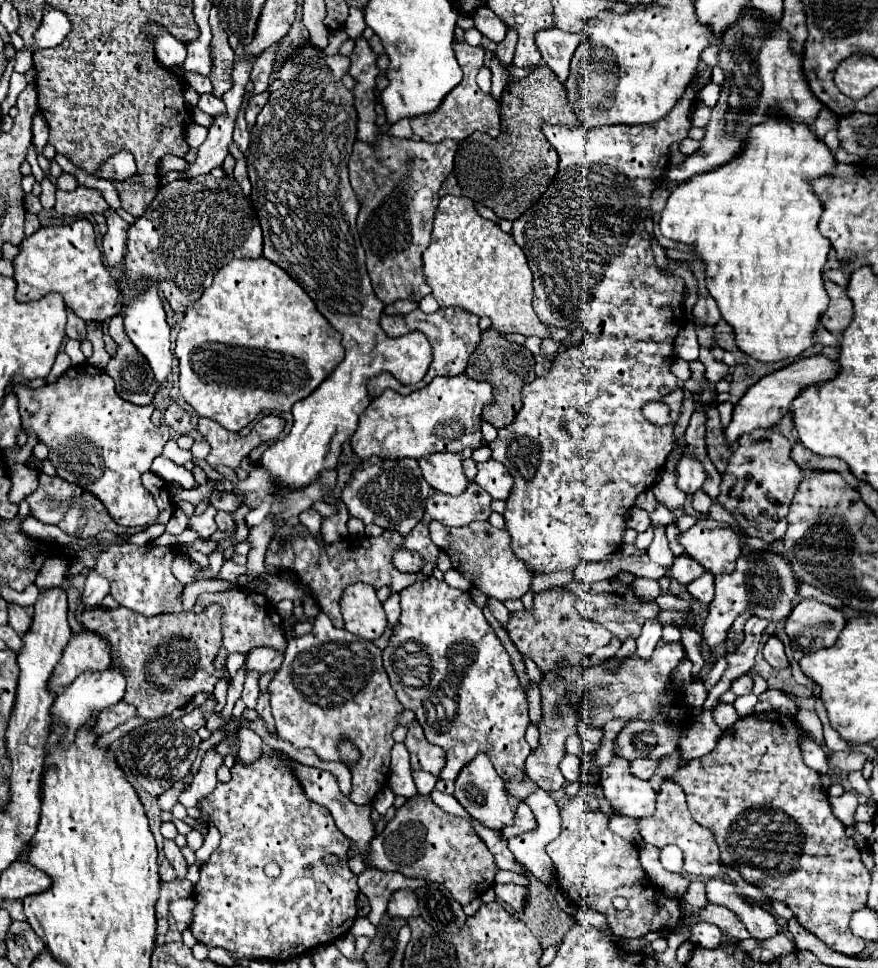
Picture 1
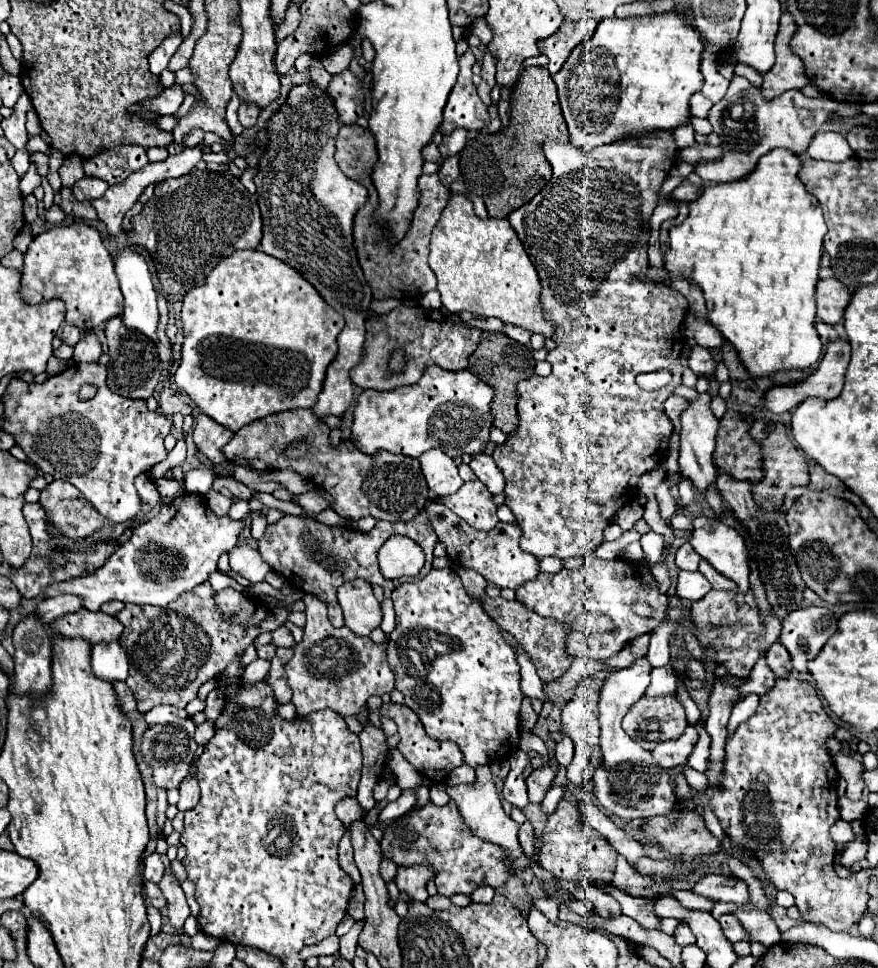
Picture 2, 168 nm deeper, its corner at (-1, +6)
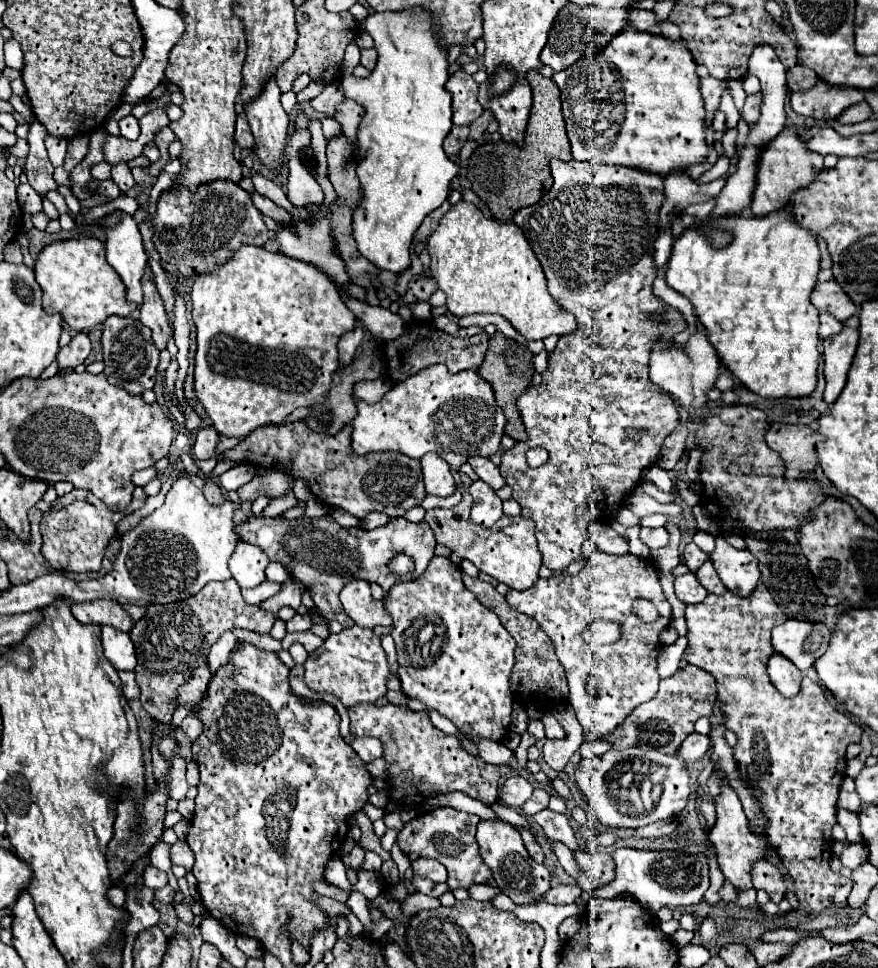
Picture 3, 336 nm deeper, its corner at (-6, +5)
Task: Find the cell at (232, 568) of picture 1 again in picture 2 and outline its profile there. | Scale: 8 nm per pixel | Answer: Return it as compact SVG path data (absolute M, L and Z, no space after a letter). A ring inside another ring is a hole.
M237 544L229 550L229 564L231 570L243 578L247 578L249 582L257 584L263 582L267 572L271 570L271 566L261 558L259 550L251 548L249 544Z

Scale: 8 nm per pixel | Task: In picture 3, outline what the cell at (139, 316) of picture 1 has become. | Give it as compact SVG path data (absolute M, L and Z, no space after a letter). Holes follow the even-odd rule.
M122 215L118 227L106 231L106 259L116 269L126 285L126 301L136 307L142 305L142 277L146 269L146 251L138 223L130 215Z

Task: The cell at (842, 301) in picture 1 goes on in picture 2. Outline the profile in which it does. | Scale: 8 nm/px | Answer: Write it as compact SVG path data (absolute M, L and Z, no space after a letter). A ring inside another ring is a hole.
M827 278L827 280L819 280L817 282L817 316L835 326L841 318L843 312L849 304L849 290L835 278Z

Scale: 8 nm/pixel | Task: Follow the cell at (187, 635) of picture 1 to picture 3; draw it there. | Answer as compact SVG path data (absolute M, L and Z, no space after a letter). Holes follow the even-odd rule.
M236 579L208 583L196 595L184 599L184 603L148 605L146 617L136 621L130 631L130 639L138 657L134 673L142 691L142 707L150 713L152 719L170 723L176 711L178 689L194 675L196 667L206 663L208 649L220 639L224 631L234 631L240 627L254 633L268 633L272 625L274 617L268 611L262 611L258 605L250 605L242 599Z

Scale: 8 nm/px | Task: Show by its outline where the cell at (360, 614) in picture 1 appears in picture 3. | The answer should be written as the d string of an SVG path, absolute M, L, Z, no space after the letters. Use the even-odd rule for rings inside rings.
M352 581L340 591L340 601L344 605L346 615L360 627L376 627L376 625L392 625L390 613L384 609L382 601L376 601L370 593L368 581Z

